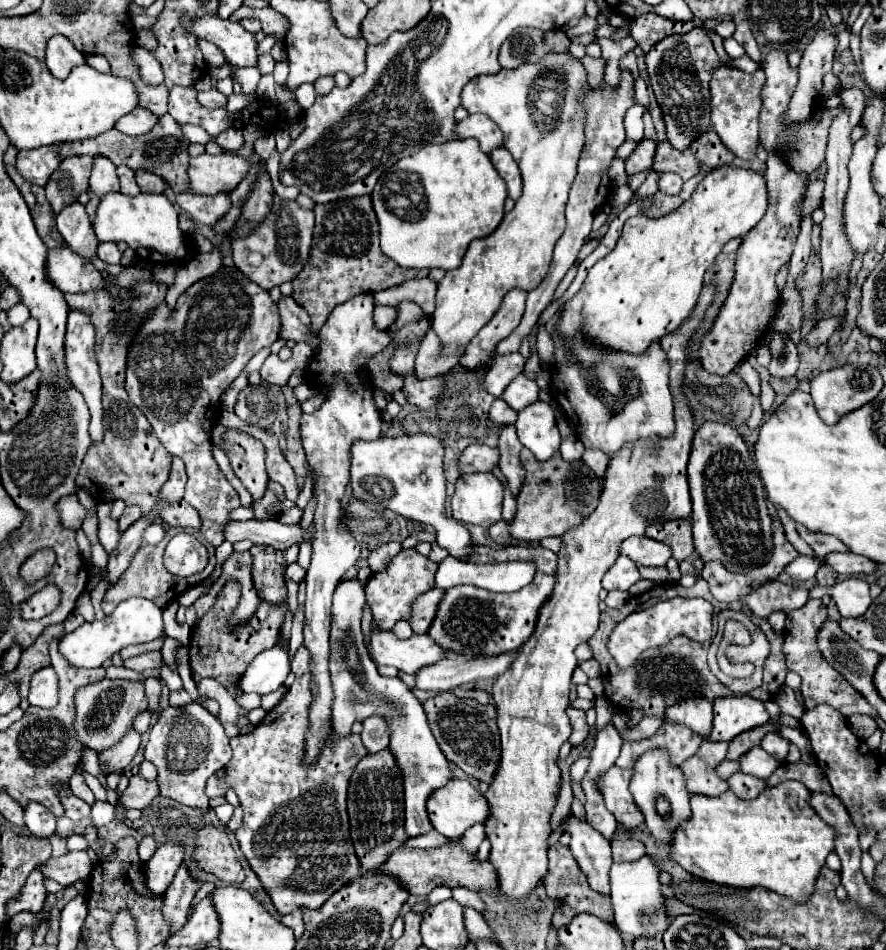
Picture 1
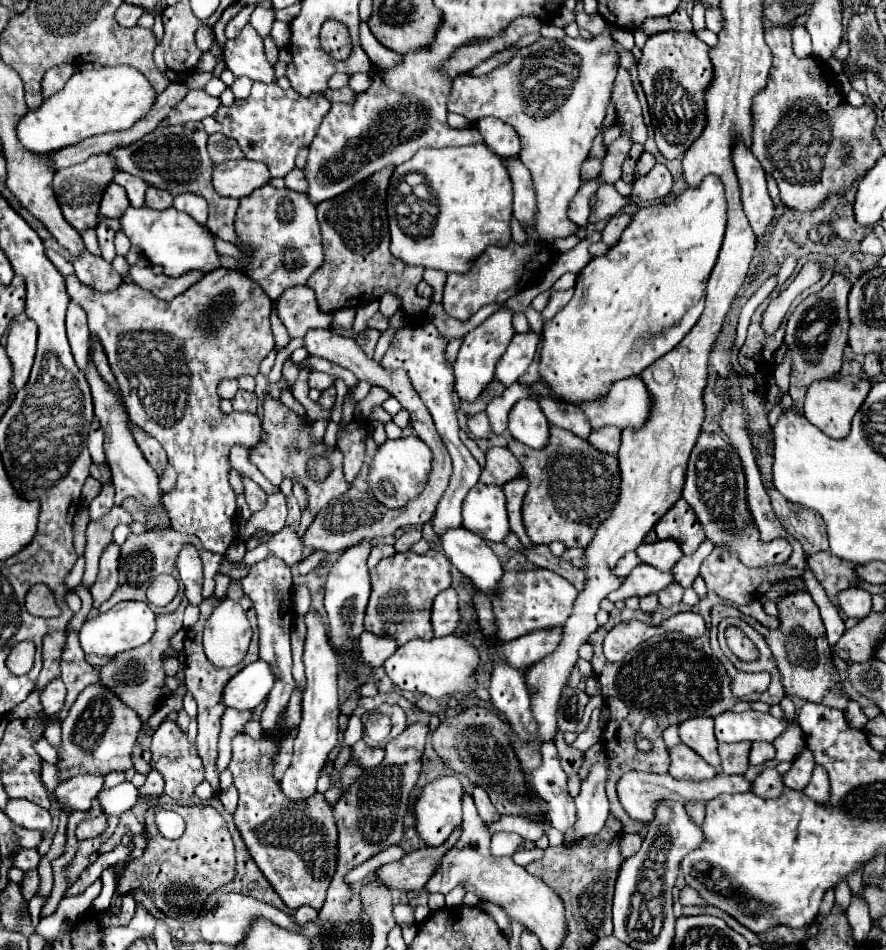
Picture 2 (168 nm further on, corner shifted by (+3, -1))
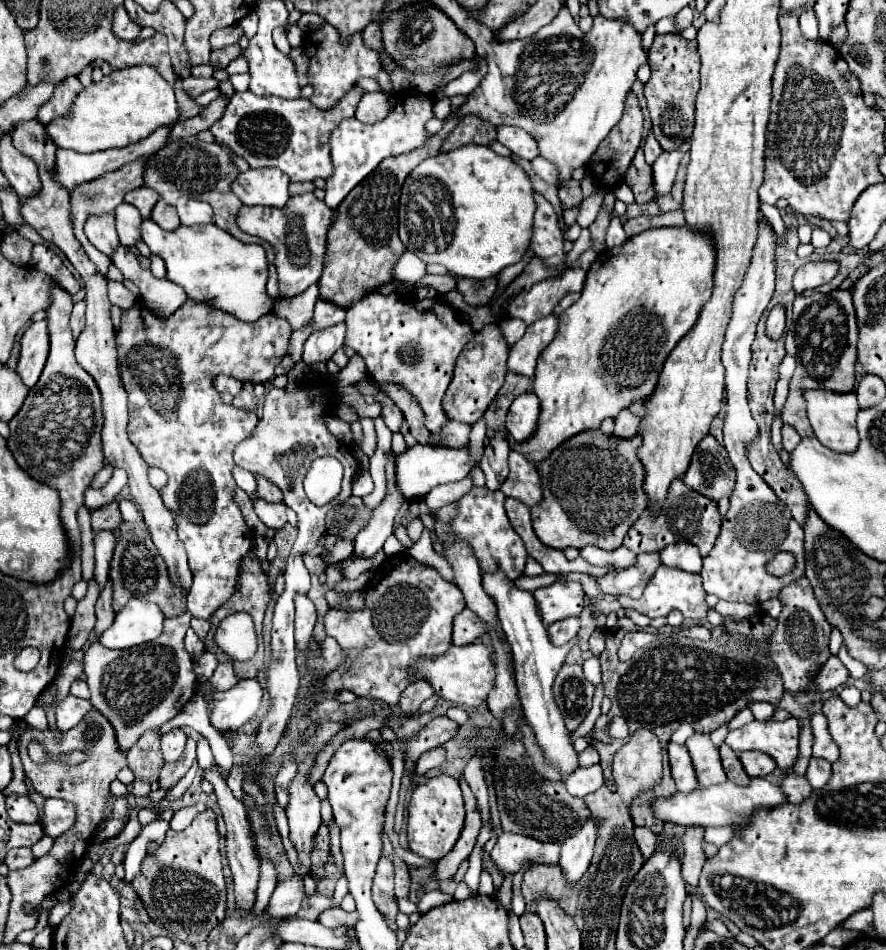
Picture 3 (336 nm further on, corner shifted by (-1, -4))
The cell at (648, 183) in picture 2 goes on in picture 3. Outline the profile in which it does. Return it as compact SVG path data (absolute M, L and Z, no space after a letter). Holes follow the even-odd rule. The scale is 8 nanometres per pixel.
M689 142L683 144L683 148L675 150L675 152L663 152L659 156L659 160L655 160L653 164L653 188L655 188L655 198L665 196L667 192L671 192L675 174L677 174L677 166L681 162L681 156L689 150Z

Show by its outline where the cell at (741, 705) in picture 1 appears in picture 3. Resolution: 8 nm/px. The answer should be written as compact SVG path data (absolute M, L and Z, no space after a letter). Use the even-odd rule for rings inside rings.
M795 718L785 722L753 720L737 730L729 730L725 742L735 750L761 750L775 758L777 766L787 770L793 768L799 754L799 726Z

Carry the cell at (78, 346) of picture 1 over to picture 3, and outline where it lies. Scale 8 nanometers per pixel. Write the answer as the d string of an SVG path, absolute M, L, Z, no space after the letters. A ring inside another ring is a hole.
M77 302L77 304L73 306L73 314L71 314L71 328L73 328L75 340L77 340L79 334L83 332L83 326L85 326L85 304L83 304L83 302Z

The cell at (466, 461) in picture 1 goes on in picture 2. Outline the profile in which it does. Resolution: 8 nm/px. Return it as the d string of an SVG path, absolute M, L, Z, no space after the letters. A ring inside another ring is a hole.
M491 447L485 453L487 463L481 471L481 481L487 485L505 485L507 481L513 481L523 473L521 463L507 447Z

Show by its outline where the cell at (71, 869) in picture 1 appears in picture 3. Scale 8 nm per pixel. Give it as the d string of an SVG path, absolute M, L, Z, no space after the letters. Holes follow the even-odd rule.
M15 848L15 850L7 852L7 856L5 856L5 864L9 866L9 870L27 868L33 862L35 862L35 856L33 856L31 848Z

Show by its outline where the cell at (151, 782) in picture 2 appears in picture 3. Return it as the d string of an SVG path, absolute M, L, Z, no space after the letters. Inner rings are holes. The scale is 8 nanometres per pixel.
M189 736L189 738L187 738L187 746L185 746L183 756L181 756L175 764L165 764L165 766L161 768L159 786L161 786L163 790L175 786L175 784L185 776L185 772L191 768L193 760L195 760L195 740Z

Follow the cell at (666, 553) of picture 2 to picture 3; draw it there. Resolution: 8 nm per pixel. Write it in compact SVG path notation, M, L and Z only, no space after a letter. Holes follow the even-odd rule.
M687 542L669 544L667 548L663 548L659 552L659 556L661 556L663 566L679 568L679 570L685 570L685 572L699 572L699 568L703 564L699 550L693 544L687 544Z

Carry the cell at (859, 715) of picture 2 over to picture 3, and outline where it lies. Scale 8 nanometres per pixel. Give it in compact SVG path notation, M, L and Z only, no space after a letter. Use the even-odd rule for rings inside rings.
M845 686L839 696L847 706L857 706L861 702L861 692L855 686Z

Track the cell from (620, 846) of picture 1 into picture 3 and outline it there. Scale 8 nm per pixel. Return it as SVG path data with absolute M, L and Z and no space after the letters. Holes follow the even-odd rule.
M635 828L635 842L643 854L643 858L647 860L653 852L655 852L655 844L657 844L657 834L653 834L647 828Z

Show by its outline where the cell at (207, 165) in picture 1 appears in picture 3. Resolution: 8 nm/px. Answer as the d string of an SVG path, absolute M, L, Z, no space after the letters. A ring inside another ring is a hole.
M249 168L231 184L233 194L245 206L277 206L283 208L289 200L289 176L277 168Z

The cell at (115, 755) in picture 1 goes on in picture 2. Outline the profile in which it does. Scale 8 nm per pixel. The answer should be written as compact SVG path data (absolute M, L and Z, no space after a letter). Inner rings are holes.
M77 775L65 783L61 783L55 793L53 801L59 809L65 809L67 813L73 811L89 811L93 799L103 789L103 777L101 775Z

